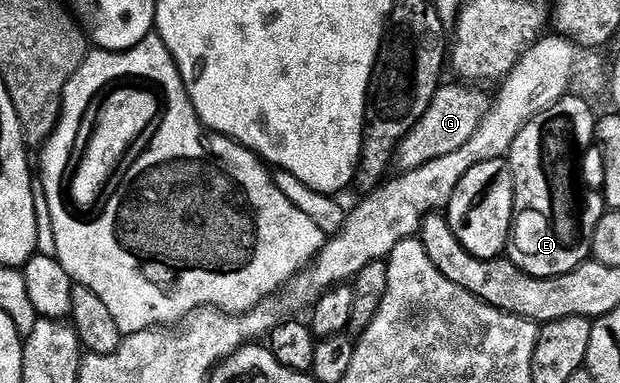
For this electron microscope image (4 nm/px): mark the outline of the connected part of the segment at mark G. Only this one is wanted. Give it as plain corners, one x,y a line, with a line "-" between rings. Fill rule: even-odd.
464,82
456,84
445,83
434,94
426,114
418,122
410,134
400,143
396,151
395,163
405,172
410,172
420,166
426,166
426,162
434,162
434,158
443,158
445,154
454,154
461,146
466,146
470,138
474,138
476,131
480,129
485,116
490,111
490,96
479,92
479,87
469,86

